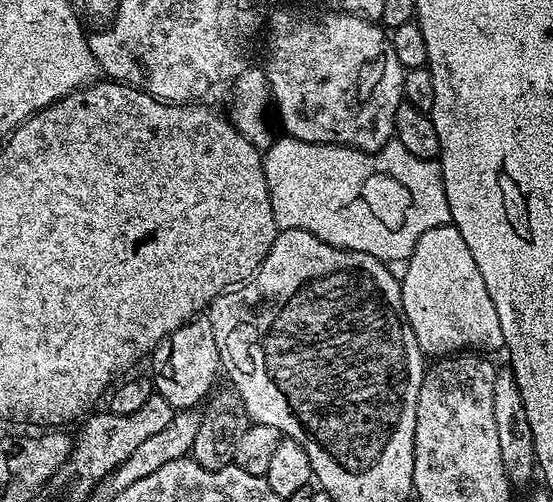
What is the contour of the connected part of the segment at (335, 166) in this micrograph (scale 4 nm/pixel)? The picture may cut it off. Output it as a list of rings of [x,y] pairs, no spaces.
[[[280,136],[267,150],[263,151],[262,157],[266,188],[270,192],[270,208],[274,212],[277,231],[301,230],[302,232],[310,232],[314,236],[318,236],[318,240],[322,240],[334,248],[342,248],[350,252],[366,252],[366,256],[374,256],[379,262],[386,264],[390,260],[408,258],[414,252],[414,244],[418,244],[418,240],[422,240],[422,236],[425,232],[430,232],[430,228],[447,226],[451,223],[450,204],[446,204],[446,192],[444,191],[439,161],[410,156],[410,152],[406,152],[406,148],[402,148],[402,144],[395,140],[387,142],[380,150],[369,152],[356,150],[353,146],[334,146],[331,142],[303,142],[297,138]]]

